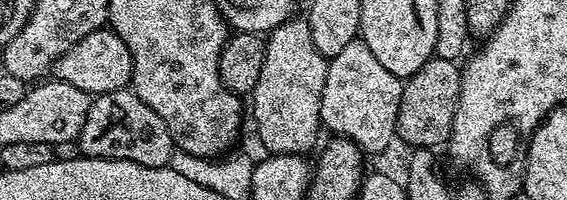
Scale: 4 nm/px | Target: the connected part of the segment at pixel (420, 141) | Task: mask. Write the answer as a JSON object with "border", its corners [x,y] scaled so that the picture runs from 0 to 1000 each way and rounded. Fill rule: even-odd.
{"border":[[[765,280],[739,360],[713,395],[700,605],[700,690],[727,740],[783,735],[799,685],[799,625],[813,480],[815,335],[797,290]]]}

